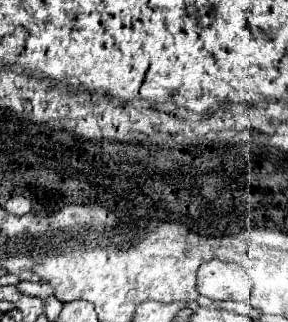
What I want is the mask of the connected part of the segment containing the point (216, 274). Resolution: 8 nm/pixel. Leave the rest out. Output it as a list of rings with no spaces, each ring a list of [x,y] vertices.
[[[210,260],[198,270],[198,292],[208,298],[248,300],[250,282],[240,266]]]

